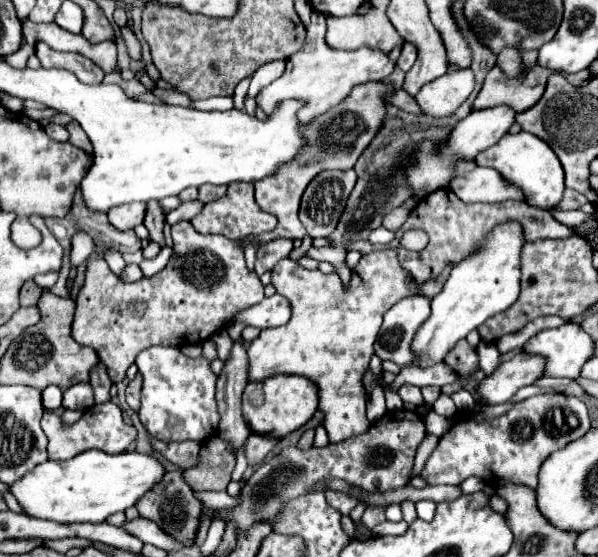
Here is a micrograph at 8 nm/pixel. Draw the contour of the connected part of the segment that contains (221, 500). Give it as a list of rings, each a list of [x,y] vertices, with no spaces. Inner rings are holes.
[[[227,490],[221,492],[195,492],[195,496],[213,510],[227,510],[227,508],[235,508],[235,504],[239,502],[237,496],[229,496]]]

